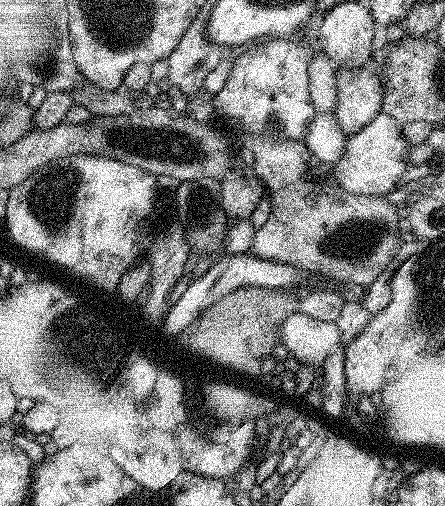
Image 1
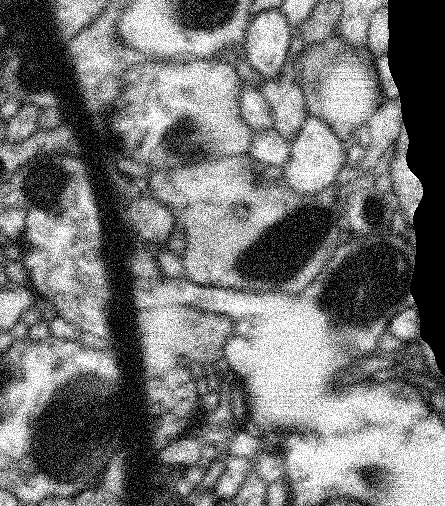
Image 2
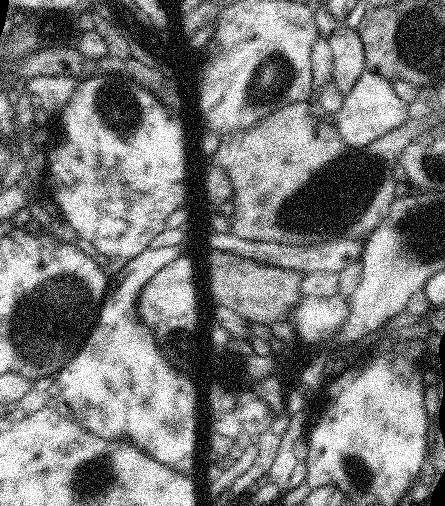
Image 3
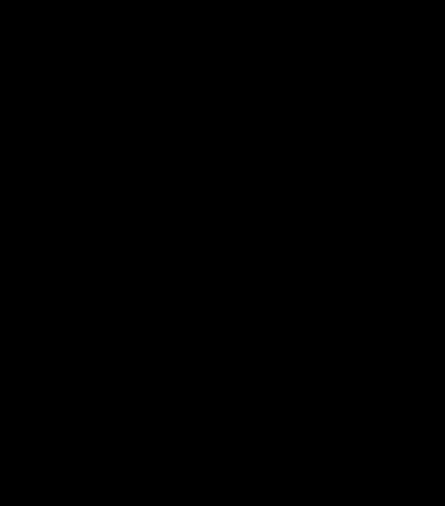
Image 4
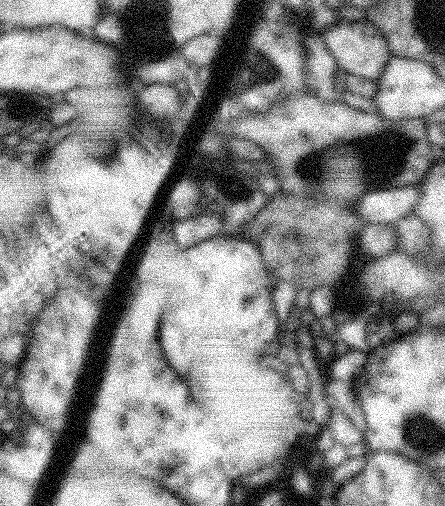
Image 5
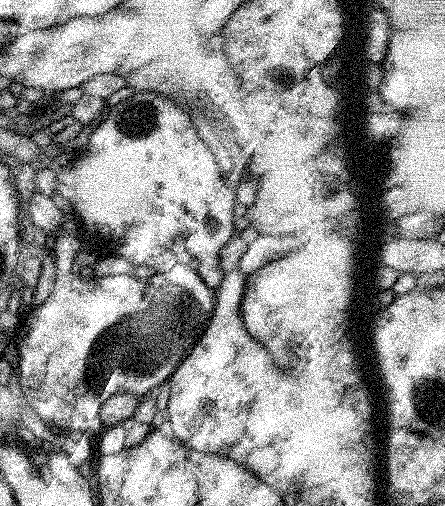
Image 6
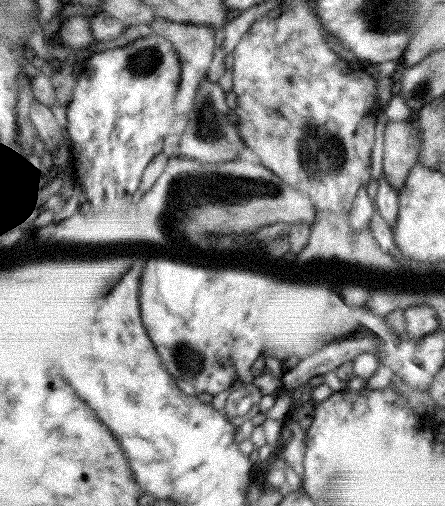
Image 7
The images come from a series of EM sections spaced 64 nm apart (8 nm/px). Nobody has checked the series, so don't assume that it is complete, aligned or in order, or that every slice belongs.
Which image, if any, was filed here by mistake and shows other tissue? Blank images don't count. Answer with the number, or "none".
none

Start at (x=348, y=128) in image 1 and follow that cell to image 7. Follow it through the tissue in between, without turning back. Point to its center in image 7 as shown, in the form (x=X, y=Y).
(x=402, y=147)

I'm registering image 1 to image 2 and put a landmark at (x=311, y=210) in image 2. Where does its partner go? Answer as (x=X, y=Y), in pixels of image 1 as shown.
(x=372, y=211)

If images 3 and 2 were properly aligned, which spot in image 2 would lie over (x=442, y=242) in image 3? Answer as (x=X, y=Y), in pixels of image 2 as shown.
(x=389, y=286)

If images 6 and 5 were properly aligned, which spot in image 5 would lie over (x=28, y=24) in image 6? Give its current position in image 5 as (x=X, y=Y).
(x=10, y=23)

